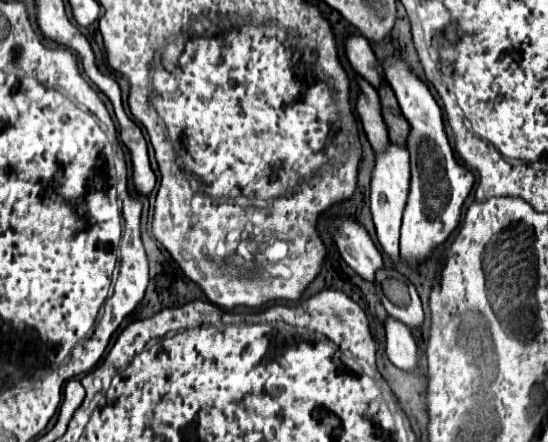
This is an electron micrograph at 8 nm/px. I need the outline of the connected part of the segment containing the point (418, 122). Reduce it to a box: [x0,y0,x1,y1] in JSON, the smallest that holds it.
[380,53,474,265]

